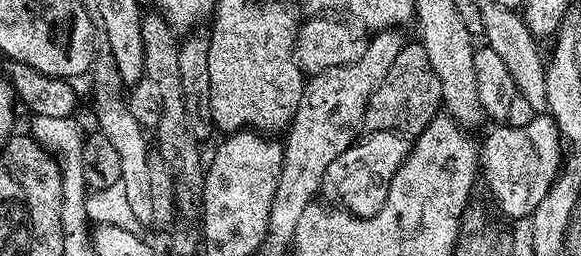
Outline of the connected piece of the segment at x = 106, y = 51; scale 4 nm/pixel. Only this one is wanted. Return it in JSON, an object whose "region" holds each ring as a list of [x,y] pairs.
{"region":[[[106,46],[96,47],[89,69],[90,76],[91,84],[95,87],[95,116],[99,119],[98,131],[105,138],[109,138],[109,143],[117,149],[117,154],[121,158],[119,183],[122,184],[125,190],[125,198],[129,201],[129,210],[133,210],[136,225],[150,226],[153,222],[153,213],[152,203],[149,202],[149,176],[153,162],[152,159],[149,160],[147,154],[149,140],[148,137],[147,140],[143,137],[144,125],[133,118],[131,109],[124,100],[125,85],[121,74],[117,70],[117,62],[113,60],[110,48]]]}

